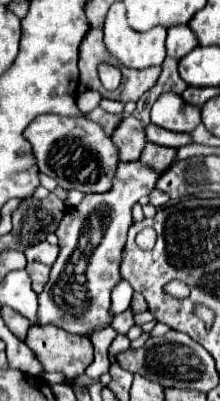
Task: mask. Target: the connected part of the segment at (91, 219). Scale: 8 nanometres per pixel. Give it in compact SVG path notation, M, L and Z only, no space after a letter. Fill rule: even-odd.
M140 161L120 163L114 185L104 195L86 195L86 199L66 211L56 235L60 239L60 257L52 265L50 281L40 293L40 309L38 317L40 323L52 323L68 333L86 333L98 325L106 325L112 321L110 309L110 293L122 281L120 275L120 261L122 249L126 245L126 233L132 225L132 205L138 203L142 197L148 197L154 189L160 173L152 171L150 167L142 165ZM92 225L100 225L104 229L102 241L90 251L90 255L80 255L82 239L90 231Z

